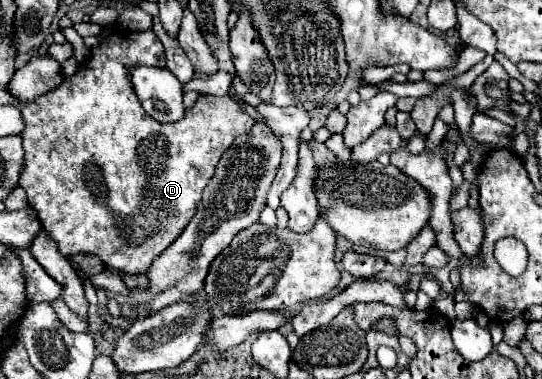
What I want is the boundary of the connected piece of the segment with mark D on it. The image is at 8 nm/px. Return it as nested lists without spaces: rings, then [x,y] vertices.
[[[116,30],[102,46],[92,48],[92,56],[80,64],[80,68],[74,76],[64,78],[58,88],[40,96],[36,102],[28,102],[22,106],[22,118],[26,124],[26,128],[22,132],[26,164],[24,164],[24,172],[20,174],[20,186],[26,190],[28,206],[34,208],[34,212],[38,214],[38,220],[42,222],[42,228],[46,228],[46,232],[50,232],[50,236],[58,242],[58,248],[64,256],[70,256],[74,252],[90,252],[90,254],[100,256],[100,260],[110,268],[130,272],[130,274],[146,274],[146,270],[150,270],[150,262],[154,262],[154,258],[158,258],[158,254],[162,254],[162,250],[166,250],[170,246],[170,242],[174,242],[174,238],[178,238],[178,234],[182,234],[182,230],[188,226],[188,222],[194,216],[194,210],[202,198],[202,190],[204,190],[206,182],[214,176],[218,158],[234,142],[234,138],[242,136],[246,130],[250,130],[254,126],[254,120],[248,114],[244,114],[230,96],[222,96],[222,98],[200,96],[198,102],[186,110],[184,118],[174,124],[160,124],[154,118],[146,116],[144,108],[140,106],[140,102],[136,98],[136,92],[132,88],[132,82],[130,82],[126,70],[130,66],[138,66],[138,64],[158,66],[160,56],[164,56],[164,48],[152,30],[146,30],[146,32]]]

